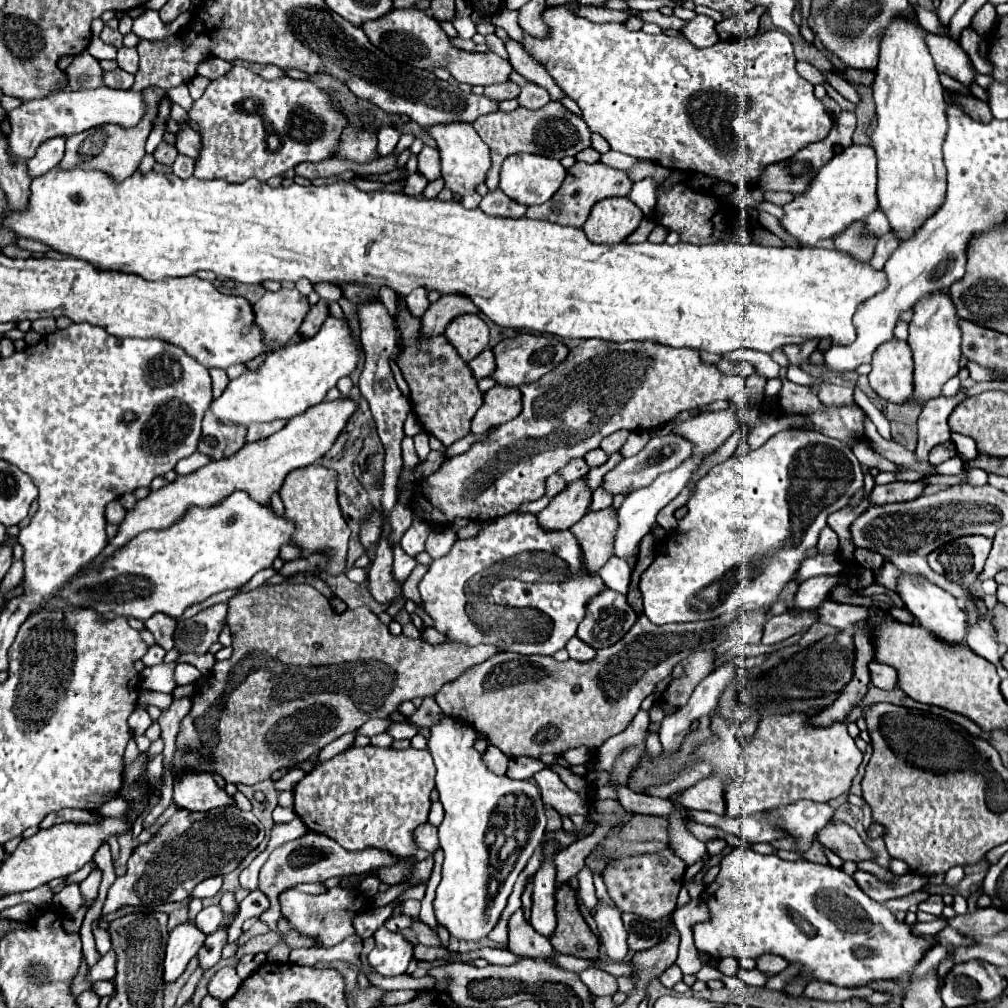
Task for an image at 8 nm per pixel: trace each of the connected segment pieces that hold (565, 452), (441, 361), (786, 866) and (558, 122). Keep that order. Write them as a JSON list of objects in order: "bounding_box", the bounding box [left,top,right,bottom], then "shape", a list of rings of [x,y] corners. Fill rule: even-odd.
[{"bounding_box":[413,341,743,525],"shape":[[[581,341],[581,345],[571,349],[569,357],[559,363],[559,367],[555,367],[551,373],[543,375],[537,383],[521,385],[523,413],[519,417],[499,425],[495,433],[491,433],[487,439],[477,441],[467,453],[447,459],[427,481],[419,481],[415,487],[413,503],[423,507],[427,521],[439,525],[447,525],[455,517],[467,517],[483,523],[487,519],[507,515],[511,511],[517,511],[523,503],[541,499],[545,495],[545,479],[551,473],[559,471],[573,457],[583,457],[587,451],[597,449],[607,435],[619,429],[653,431],[661,423],[671,421],[679,411],[697,409],[717,399],[731,399],[731,395],[743,385],[743,377],[723,375],[715,367],[715,363],[705,363],[699,351],[663,347],[655,341]]]},{"bounding_box":[395,295,483,445],"shape":[[[399,295],[395,325],[399,333],[399,351],[395,363],[399,365],[403,379],[411,389],[413,413],[419,419],[423,431],[435,435],[443,445],[453,445],[455,441],[469,435],[471,419],[483,405],[477,379],[471,375],[469,365],[459,357],[455,347],[443,335],[421,337],[421,317],[415,317],[411,311],[407,311],[403,295]]]},{"bounding_box":[693,849,935,987],"shape":[[[733,849],[733,851],[729,851],[723,857],[723,861],[721,861],[721,871],[719,871],[717,879],[711,885],[705,887],[705,891],[701,893],[701,899],[709,907],[709,919],[693,925],[693,941],[695,941],[695,947],[701,953],[705,953],[705,955],[709,955],[713,959],[725,959],[725,957],[735,957],[735,959],[753,957],[755,959],[759,955],[773,953],[773,955],[781,955],[781,957],[789,959],[791,963],[799,961],[803,965],[803,971],[811,973],[811,979],[815,979],[815,981],[827,981],[827,983],[833,983],[833,985],[839,985],[839,987],[865,985],[865,983],[869,983],[873,979],[897,979],[899,975],[907,975],[907,973],[911,973],[913,965],[921,959],[921,955],[925,953],[925,949],[929,949],[931,945],[935,945],[935,941],[931,937],[917,937],[917,935],[913,935],[913,927],[911,925],[897,921],[897,917],[889,909],[885,909],[881,903],[871,901],[857,887],[857,883],[853,881],[853,877],[845,875],[841,869],[831,867],[831,865],[811,863],[811,861],[783,861],[777,855],[761,855],[761,853],[755,853],[753,849]]]},{"bounding_box":[473,101,591,191],"shape":[[[549,101],[545,107],[541,109],[523,109],[517,107],[511,113],[503,113],[503,111],[495,111],[489,115],[479,117],[473,123],[475,131],[479,133],[479,137],[489,145],[491,149],[491,161],[493,167],[487,175],[487,187],[489,191],[497,189],[499,183],[499,169],[501,163],[507,155],[513,153],[537,153],[537,155],[545,155],[545,157],[553,157],[553,159],[563,159],[567,155],[577,155],[579,151],[591,147],[591,129],[587,127],[585,119],[571,113],[569,109],[565,109],[559,101]]]}]

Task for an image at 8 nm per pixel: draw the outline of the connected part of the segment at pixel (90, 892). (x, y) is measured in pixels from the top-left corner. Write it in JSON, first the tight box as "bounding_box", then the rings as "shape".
{"bounding_box":[81,867,101,902],"shape":[[[95,867],[95,869],[89,873],[89,877],[81,883],[81,888],[84,888],[87,902],[94,900],[97,897],[100,883],[101,869],[99,869],[99,867]]]}

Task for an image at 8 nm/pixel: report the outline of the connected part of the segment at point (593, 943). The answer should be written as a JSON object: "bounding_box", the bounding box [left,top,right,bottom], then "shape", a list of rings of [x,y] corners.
{"bounding_box":[551,883,599,959],"shape":[[[563,883],[557,889],[555,899],[557,899],[557,907],[555,907],[557,927],[555,933],[551,935],[553,949],[557,953],[565,953],[581,959],[597,959],[599,943],[579,911],[577,891],[569,883]]]}

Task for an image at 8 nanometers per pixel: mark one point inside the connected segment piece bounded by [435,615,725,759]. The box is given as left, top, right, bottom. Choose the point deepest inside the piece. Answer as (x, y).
(528, 705)

